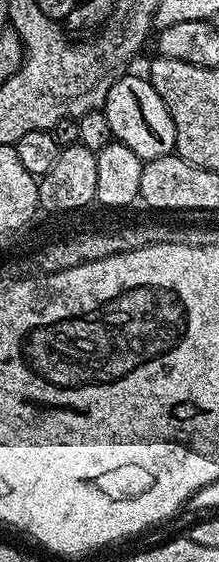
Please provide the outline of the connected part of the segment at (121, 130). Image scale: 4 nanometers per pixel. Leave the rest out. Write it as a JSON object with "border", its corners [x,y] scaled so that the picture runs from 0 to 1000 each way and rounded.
{"border":[[[566,133],[498,155],[479,199],[521,249],[571,254],[667,290],[721,279],[776,279],[799,272],[799,228],[790,212],[717,162],[667,135]]]}

